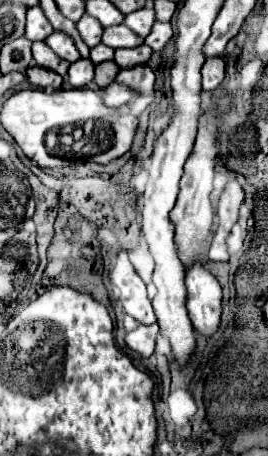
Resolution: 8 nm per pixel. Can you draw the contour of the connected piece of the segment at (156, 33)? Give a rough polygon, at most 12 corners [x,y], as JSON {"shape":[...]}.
{"shape":[[155,22],[145,44],[159,52],[173,36],[171,24]]}

